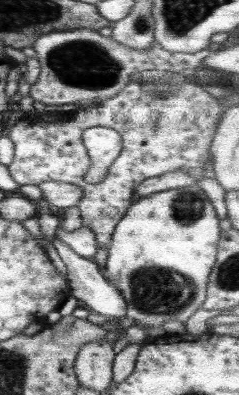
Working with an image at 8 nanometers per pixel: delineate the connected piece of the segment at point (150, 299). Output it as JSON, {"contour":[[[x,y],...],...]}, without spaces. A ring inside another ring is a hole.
{"contour":[[[193,185],[141,198],[116,224],[102,269],[127,301],[125,317],[147,325],[143,330],[151,340],[165,334],[165,322],[187,322],[205,301],[222,233],[219,220],[206,193]]]}

